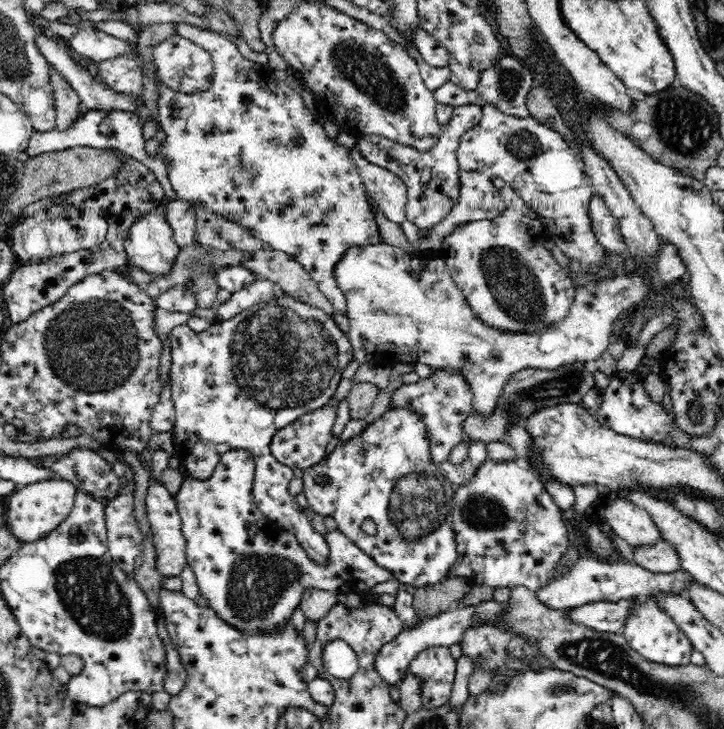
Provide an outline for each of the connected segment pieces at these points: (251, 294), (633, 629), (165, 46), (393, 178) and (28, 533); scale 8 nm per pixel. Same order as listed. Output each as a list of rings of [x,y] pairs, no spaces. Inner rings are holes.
[[[254,280],[252,284],[248,284],[242,291],[232,293],[228,302],[216,305],[215,318],[217,321],[230,320],[233,316],[244,312],[244,310],[248,310],[248,308],[256,304],[268,303],[268,300],[276,298],[272,283],[270,280]]]
[[[636,597],[634,610],[627,618],[622,634],[628,644],[650,662],[669,667],[681,667],[690,664],[690,655],[694,650],[691,640],[676,626],[676,623],[658,607],[651,598]]]
[[[177,33],[156,44],[153,50],[153,63],[157,78],[174,92],[193,95],[208,90],[212,84],[214,69],[211,54],[205,48]]]
[[[357,148],[350,151],[365,190],[373,198],[373,204],[388,220],[400,225],[407,218],[407,188],[403,180],[394,172],[366,161]]]
[[[45,478],[32,484],[19,486],[10,494],[5,522],[11,525],[12,532],[19,537],[22,544],[40,540],[55,529],[73,510],[78,487],[64,478]]]

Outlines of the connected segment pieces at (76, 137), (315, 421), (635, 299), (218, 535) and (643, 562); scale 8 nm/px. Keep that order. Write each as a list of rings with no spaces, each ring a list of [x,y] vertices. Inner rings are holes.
[[[87,110],[74,124],[71,124],[65,129],[54,129],[48,132],[36,132],[33,131],[28,146],[23,150],[28,154],[30,159],[36,156],[43,155],[48,152],[56,152],[60,150],[66,150],[70,147],[92,147],[96,149],[117,149],[124,155],[134,157],[137,161],[143,161],[150,167],[153,173],[156,175],[158,182],[164,189],[165,196],[169,201],[173,201],[177,198],[176,191],[172,188],[172,183],[168,179],[168,169],[162,163],[160,158],[151,158],[148,156],[148,152],[144,147],[144,135],[143,126],[145,118],[140,115],[131,112],[124,111],[96,111]]]
[[[343,378],[339,382],[334,398],[330,400],[328,406],[322,406],[318,410],[306,412],[300,418],[296,418],[292,424],[288,424],[286,428],[278,430],[270,442],[270,451],[276,457],[278,462],[290,467],[291,469],[301,468],[307,469],[312,465],[322,462],[326,458],[324,456],[326,445],[332,438],[332,427],[335,423],[335,406],[342,400],[347,398],[348,391],[357,382],[348,378]]]
[[[390,244],[367,245],[350,248],[335,268],[337,286],[345,297],[345,315],[349,322],[349,341],[352,343],[353,355],[360,364],[376,363],[392,368],[399,362],[422,364],[432,369],[446,371],[464,377],[473,394],[473,410],[485,418],[495,411],[499,403],[500,392],[510,377],[525,369],[556,370],[567,364],[592,365],[602,352],[608,348],[608,337],[613,334],[612,326],[622,312],[628,312],[646,303],[648,297],[660,292],[664,284],[674,283],[686,273],[677,249],[672,244],[663,245],[658,264],[647,273],[634,270],[626,276],[604,280],[594,293],[588,296],[582,289],[575,296],[568,320],[560,328],[548,327],[544,336],[500,336],[500,331],[492,332],[486,324],[480,324],[465,297],[458,287],[444,260],[436,251],[423,251],[415,258],[413,254]]]
[[[242,448],[223,452],[212,476],[206,480],[196,480],[184,469],[178,468],[183,475],[181,488],[175,494],[177,510],[181,517],[181,531],[185,538],[185,558],[187,565],[196,575],[199,593],[208,600],[208,607],[217,617],[231,624],[245,634],[278,634],[299,608],[303,595],[310,590],[340,593],[356,593],[363,596],[380,582],[392,580],[391,570],[376,563],[340,529],[328,531],[323,537],[329,546],[329,556],[324,561],[313,561],[307,549],[298,543],[292,531],[270,532],[248,524],[240,532],[240,506],[254,506],[253,489],[255,480],[255,460]]]
[[[663,539],[654,545],[636,545],[633,548],[632,563],[653,573],[673,573],[682,570],[673,546]]]

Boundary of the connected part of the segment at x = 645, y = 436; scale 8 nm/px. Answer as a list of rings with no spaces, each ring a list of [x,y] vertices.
[[[612,375],[608,386],[602,390],[602,393],[602,403],[594,417],[606,428],[643,441],[671,444],[671,446],[683,449],[688,446],[690,435],[675,425],[674,420],[671,420],[671,416],[665,411],[661,402],[654,402],[650,399],[644,391],[641,378]]]

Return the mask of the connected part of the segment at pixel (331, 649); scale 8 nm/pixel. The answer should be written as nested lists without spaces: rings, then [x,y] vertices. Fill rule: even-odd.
[[[343,640],[328,642],[323,648],[321,669],[340,680],[348,680],[357,671],[357,656]]]

